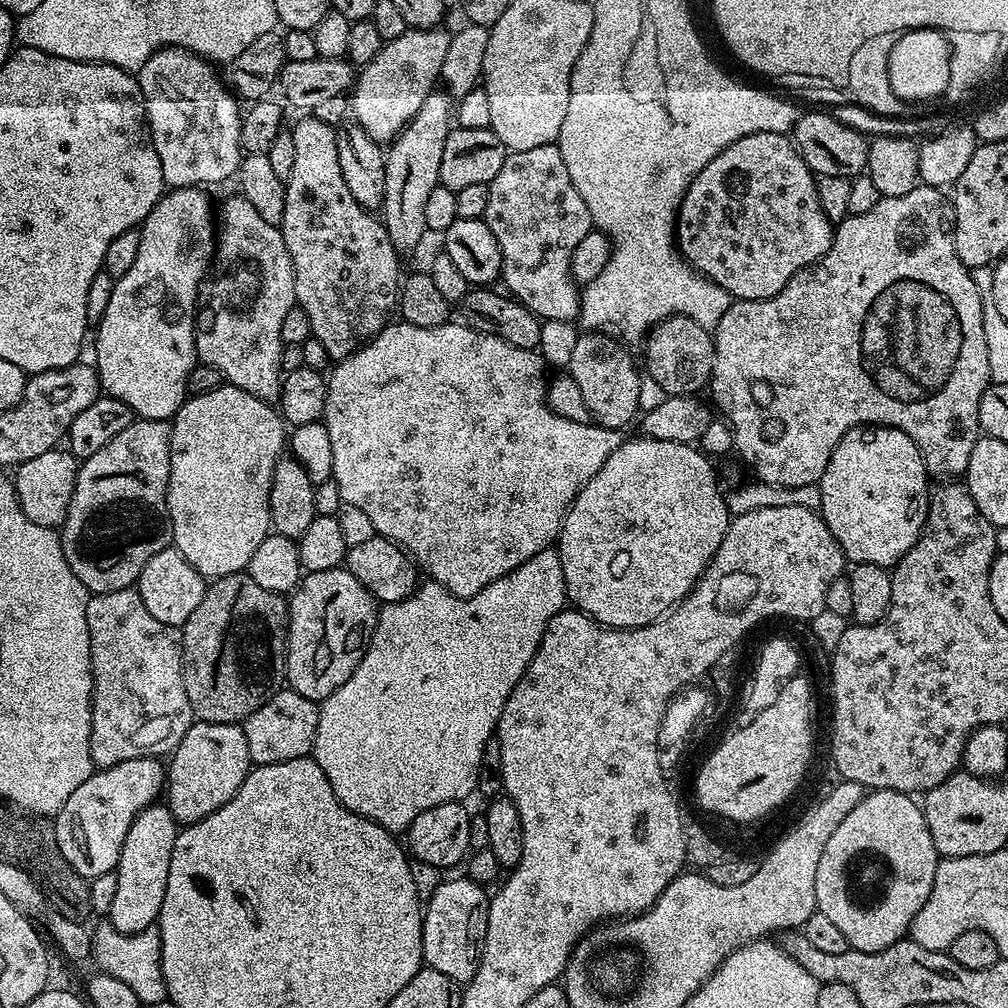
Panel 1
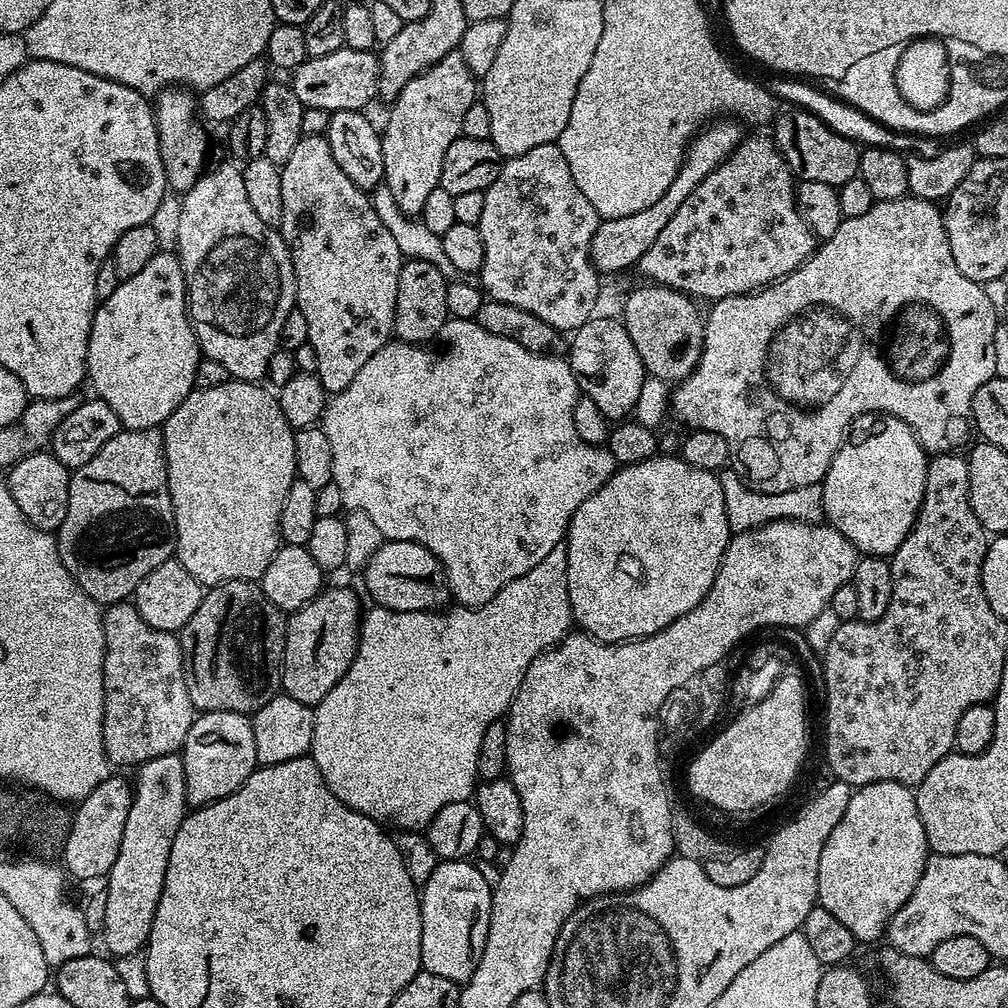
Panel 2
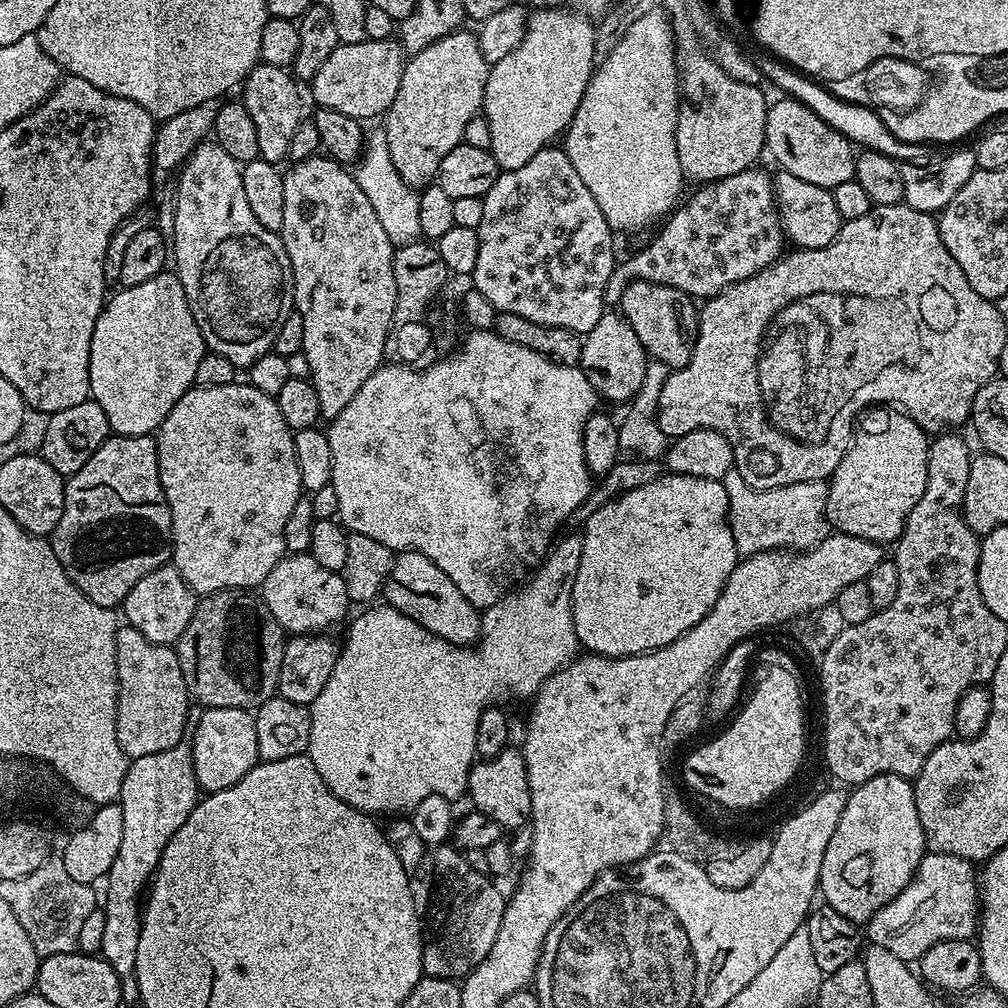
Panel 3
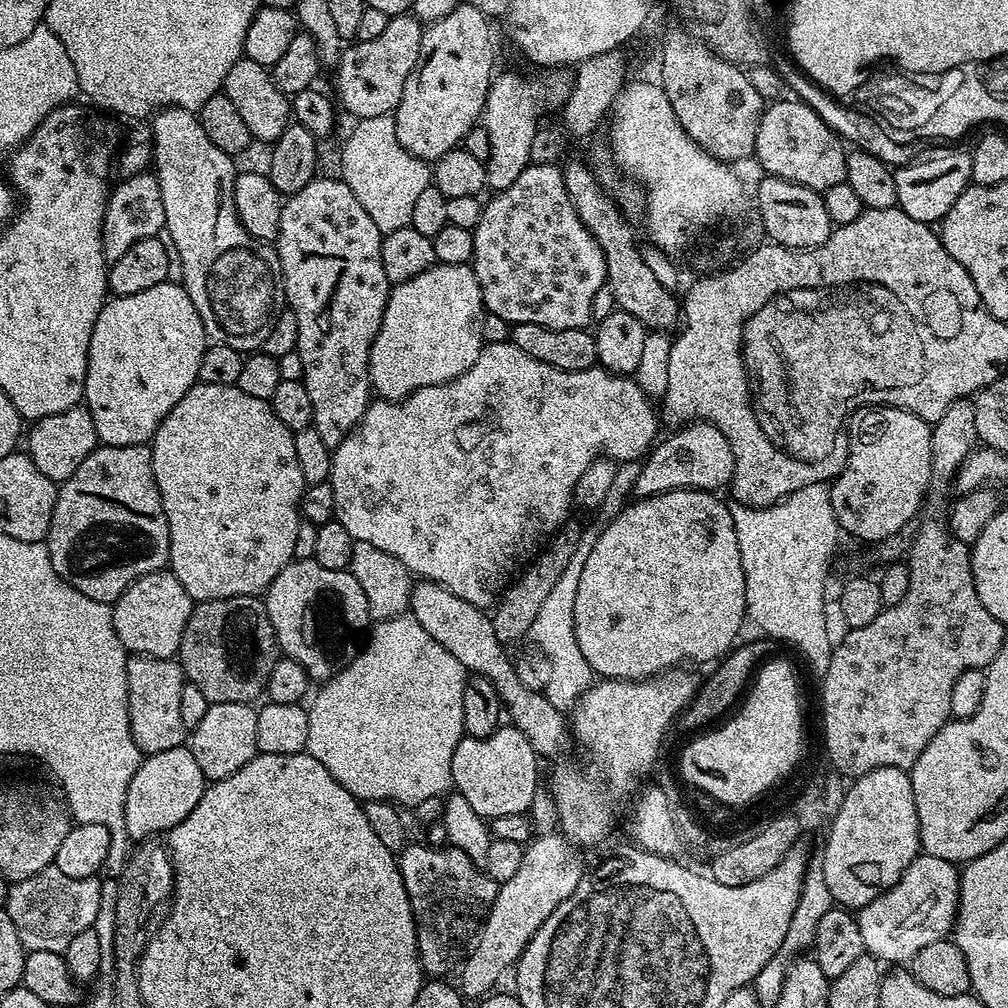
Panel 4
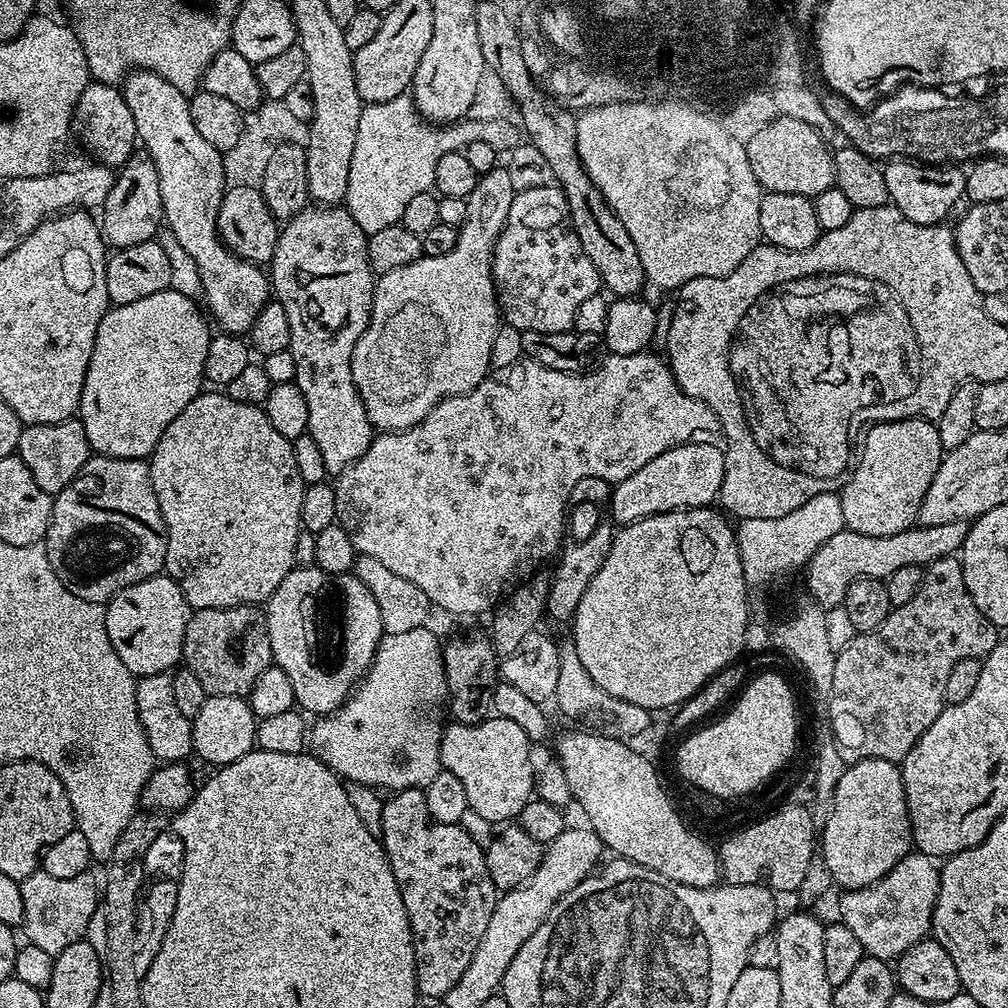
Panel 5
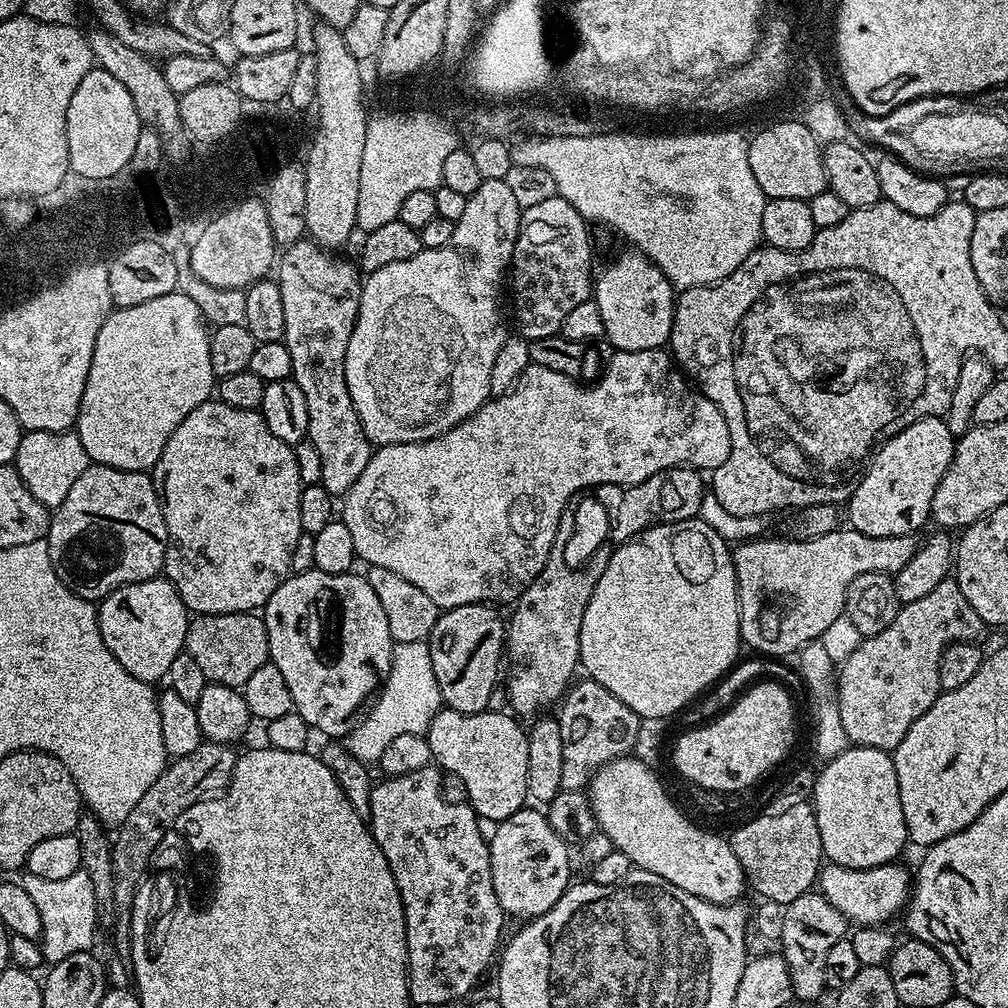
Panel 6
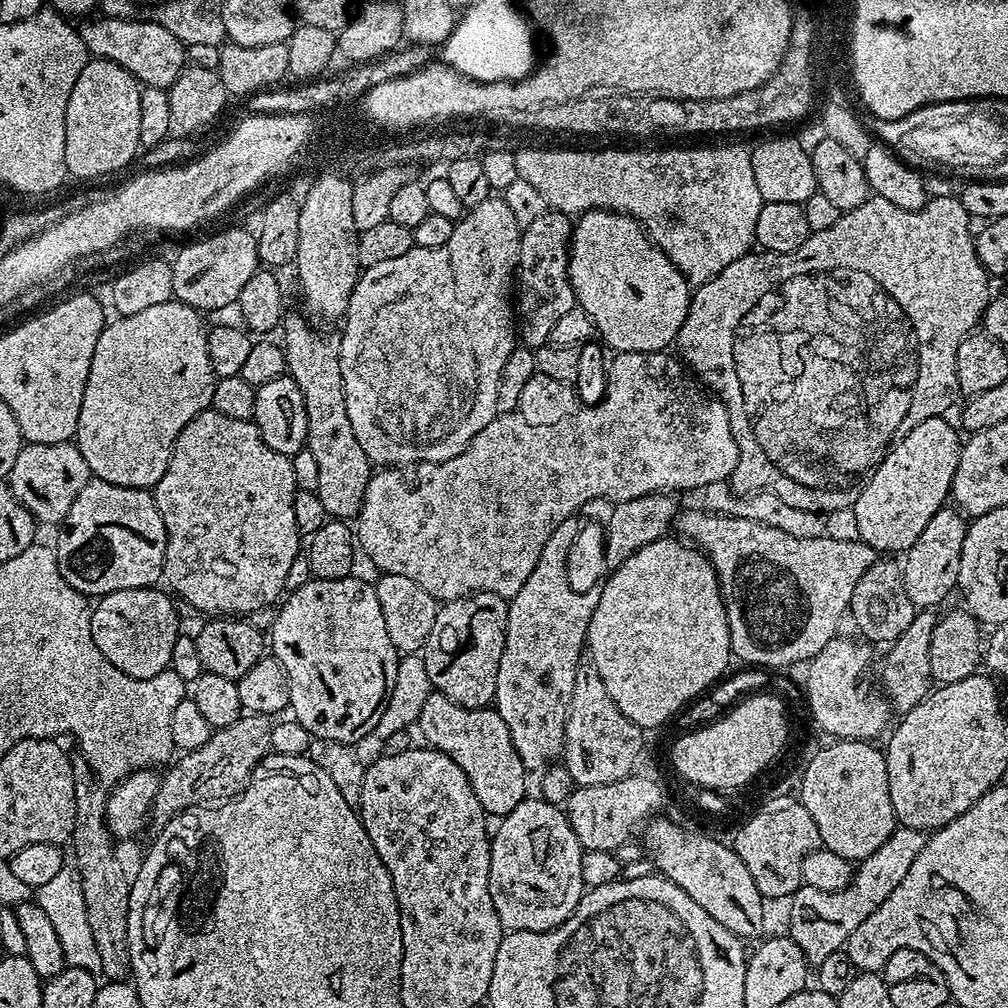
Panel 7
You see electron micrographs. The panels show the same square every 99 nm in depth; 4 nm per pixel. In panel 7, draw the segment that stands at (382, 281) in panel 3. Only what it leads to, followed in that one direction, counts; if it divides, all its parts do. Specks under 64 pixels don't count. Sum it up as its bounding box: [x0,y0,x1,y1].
[282,314,374,522]

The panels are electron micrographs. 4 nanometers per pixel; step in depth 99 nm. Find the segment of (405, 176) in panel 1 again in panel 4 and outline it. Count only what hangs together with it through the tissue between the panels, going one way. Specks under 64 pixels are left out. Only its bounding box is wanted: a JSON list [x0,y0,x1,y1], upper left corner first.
[394,2,496,162]

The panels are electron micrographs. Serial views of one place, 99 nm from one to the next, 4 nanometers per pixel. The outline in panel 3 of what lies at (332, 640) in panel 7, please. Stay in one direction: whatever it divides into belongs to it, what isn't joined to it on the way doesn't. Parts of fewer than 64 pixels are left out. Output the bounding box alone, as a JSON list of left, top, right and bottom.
[258,554,349,634]

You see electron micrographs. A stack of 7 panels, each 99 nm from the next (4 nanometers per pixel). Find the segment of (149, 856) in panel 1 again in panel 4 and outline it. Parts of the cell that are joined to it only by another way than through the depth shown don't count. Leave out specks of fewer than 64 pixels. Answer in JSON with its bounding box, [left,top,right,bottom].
[124,745,208,842]

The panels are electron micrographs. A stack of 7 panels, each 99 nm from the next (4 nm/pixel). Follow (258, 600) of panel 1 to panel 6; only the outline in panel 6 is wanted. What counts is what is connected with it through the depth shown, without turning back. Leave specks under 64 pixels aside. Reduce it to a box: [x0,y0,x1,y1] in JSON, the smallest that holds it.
[185,612,269,689]

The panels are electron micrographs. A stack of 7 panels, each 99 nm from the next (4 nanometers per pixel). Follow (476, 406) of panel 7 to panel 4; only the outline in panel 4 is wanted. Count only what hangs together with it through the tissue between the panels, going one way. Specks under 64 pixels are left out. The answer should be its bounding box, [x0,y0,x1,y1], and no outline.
[368,70,565,400]

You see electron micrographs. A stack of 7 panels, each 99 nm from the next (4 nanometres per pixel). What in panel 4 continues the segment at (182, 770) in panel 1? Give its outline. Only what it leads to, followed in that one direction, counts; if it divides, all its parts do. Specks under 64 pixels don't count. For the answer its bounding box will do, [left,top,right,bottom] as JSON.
[190,702,258,782]

